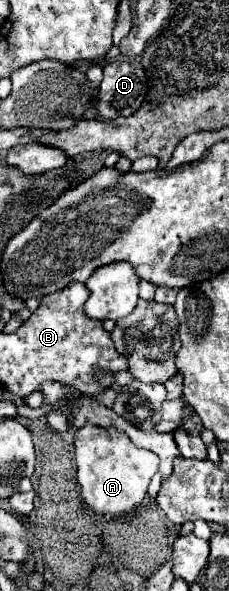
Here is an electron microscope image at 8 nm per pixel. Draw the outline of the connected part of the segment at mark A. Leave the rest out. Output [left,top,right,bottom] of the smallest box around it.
[75,426,159,516]

